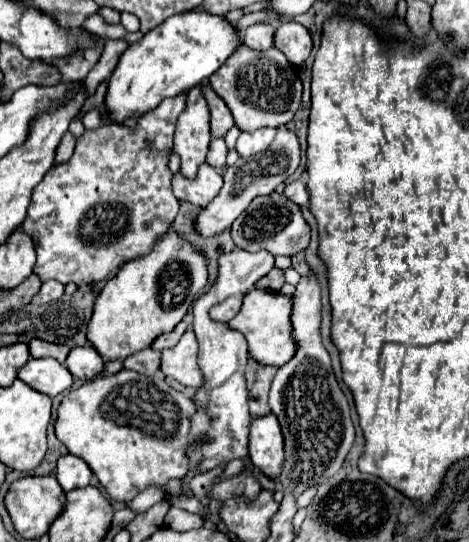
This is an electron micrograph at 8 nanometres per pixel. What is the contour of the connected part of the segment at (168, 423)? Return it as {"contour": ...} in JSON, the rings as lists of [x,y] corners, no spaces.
{"contour":[[[123,368],[113,376],[99,376],[71,390],[59,404],[55,434],[71,454],[83,458],[91,466],[113,500],[131,502],[149,484],[165,488],[169,478],[183,478],[187,474],[187,456],[183,448],[187,446],[191,412],[195,412],[193,400],[167,386],[161,374],[145,378]]]}

